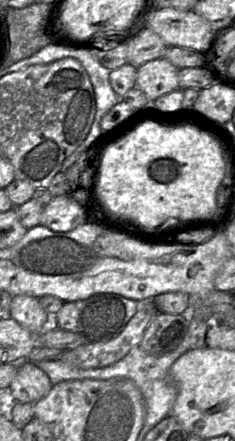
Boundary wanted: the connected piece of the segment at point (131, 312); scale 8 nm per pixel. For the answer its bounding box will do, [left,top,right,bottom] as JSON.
[51,293,139,342]

